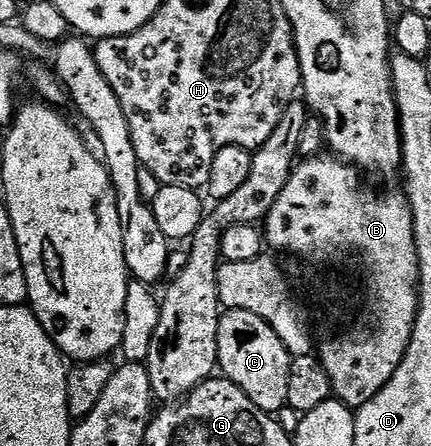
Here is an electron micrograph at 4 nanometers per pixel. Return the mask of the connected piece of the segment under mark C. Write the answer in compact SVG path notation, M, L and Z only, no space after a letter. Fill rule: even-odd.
M226 310L219 320L217 369L236 384L266 414L281 415L287 409L290 349L260 316L243 310Z

